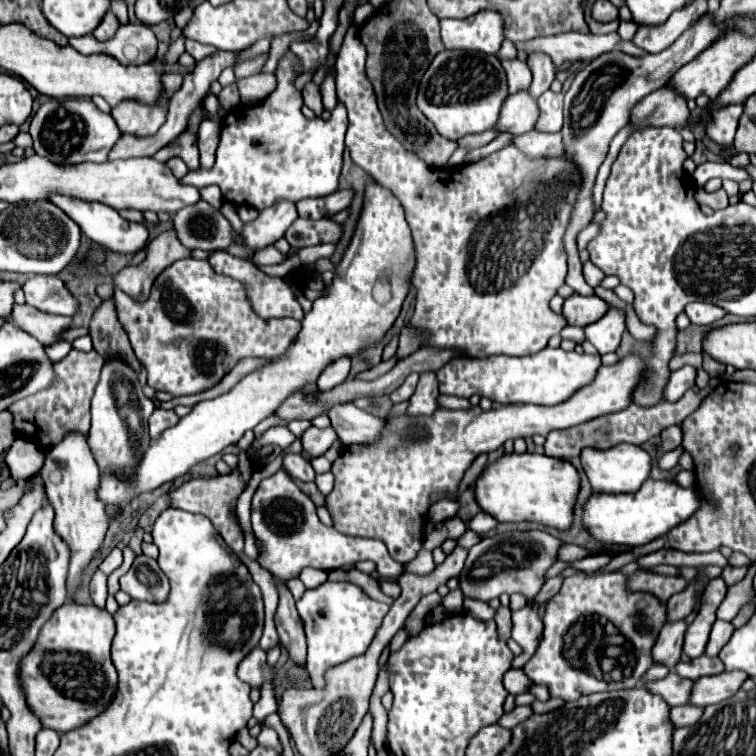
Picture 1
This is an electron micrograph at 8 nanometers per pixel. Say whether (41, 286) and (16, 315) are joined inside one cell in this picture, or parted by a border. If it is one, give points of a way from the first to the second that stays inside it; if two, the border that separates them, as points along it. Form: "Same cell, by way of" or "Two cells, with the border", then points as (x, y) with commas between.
Two cells, with the border (27, 303), (29, 306), (33, 306), (33, 308), (37, 308), (37, 310), (40, 310), (41, 312), (46, 312), (47, 314), (71, 317)

